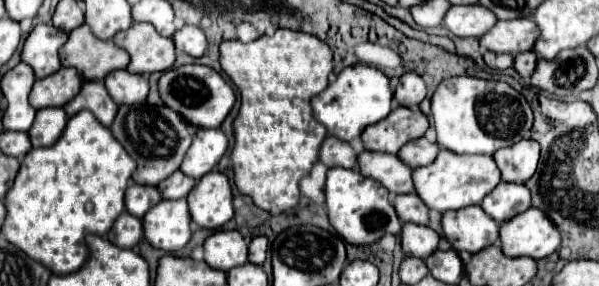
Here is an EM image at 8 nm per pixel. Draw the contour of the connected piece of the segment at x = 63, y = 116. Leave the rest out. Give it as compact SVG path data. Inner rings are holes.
M41 109L35 115L35 123L29 129L33 147L47 147L59 141L67 125L67 113L63 109Z

